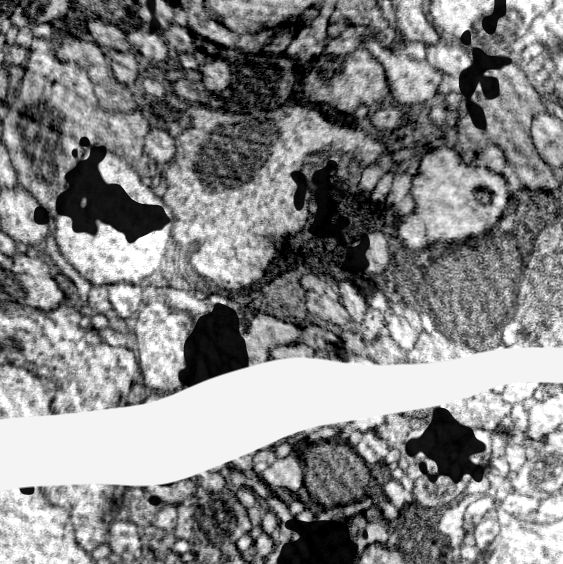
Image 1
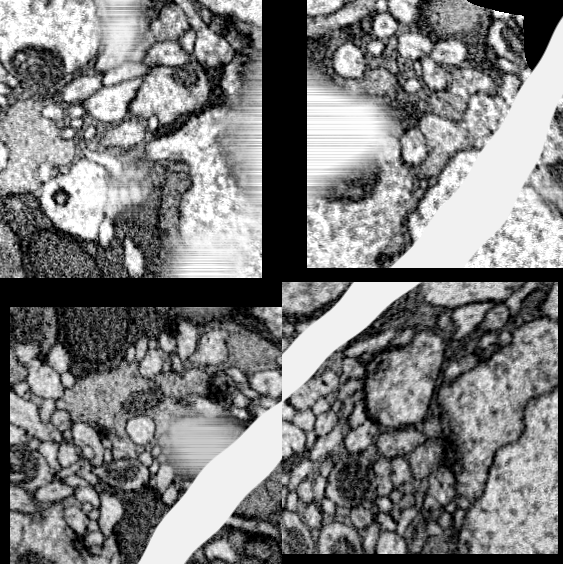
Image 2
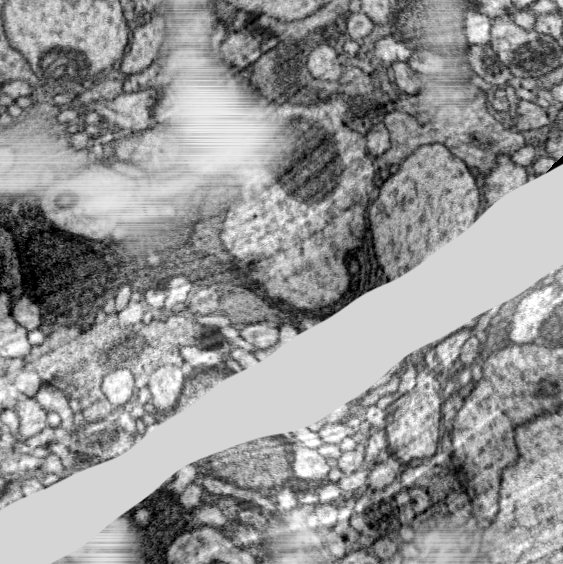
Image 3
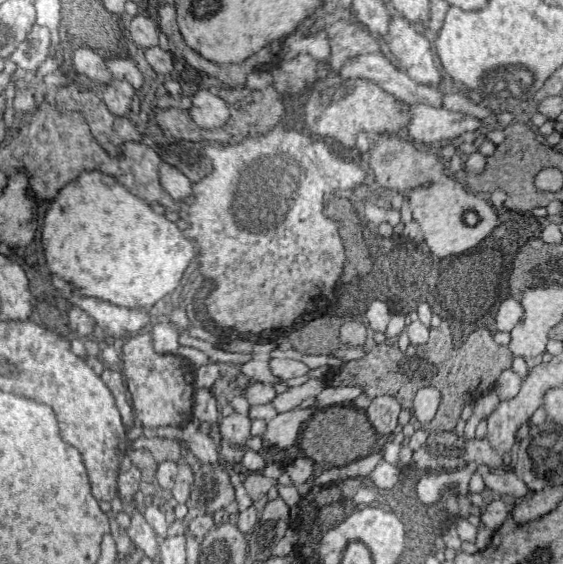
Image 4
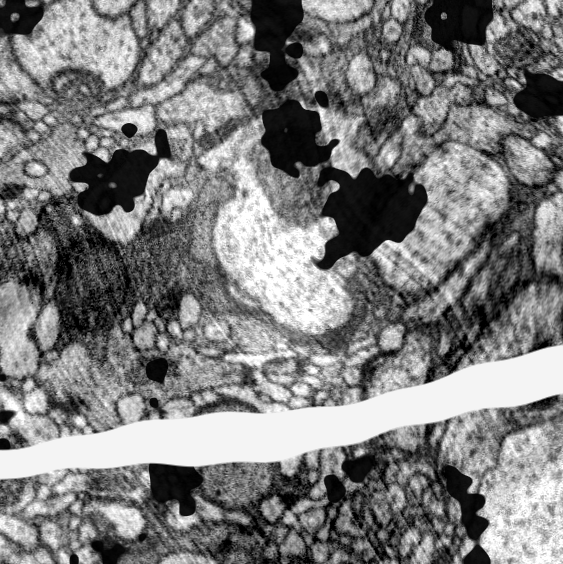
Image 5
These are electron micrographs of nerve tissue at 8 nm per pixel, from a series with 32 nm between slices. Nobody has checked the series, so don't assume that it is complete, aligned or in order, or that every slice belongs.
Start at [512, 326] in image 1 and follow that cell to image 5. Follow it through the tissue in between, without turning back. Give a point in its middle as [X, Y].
[48, 327]

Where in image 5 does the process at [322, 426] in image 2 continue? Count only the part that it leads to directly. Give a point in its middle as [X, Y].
[333, 463]

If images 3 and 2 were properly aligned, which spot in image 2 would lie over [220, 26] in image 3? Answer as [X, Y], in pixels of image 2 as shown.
[195, 24]

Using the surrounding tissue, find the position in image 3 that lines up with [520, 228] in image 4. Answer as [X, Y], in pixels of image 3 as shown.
[13, 211]

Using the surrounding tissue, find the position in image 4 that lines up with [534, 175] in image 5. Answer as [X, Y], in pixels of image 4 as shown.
[15, 231]

